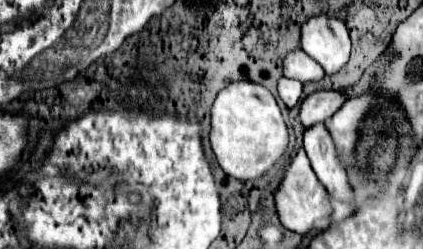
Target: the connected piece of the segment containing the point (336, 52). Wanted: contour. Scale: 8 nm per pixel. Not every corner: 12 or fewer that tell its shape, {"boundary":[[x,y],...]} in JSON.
{"boundary":[[310,18],[302,48],[326,74],[350,60],[340,18]]}

